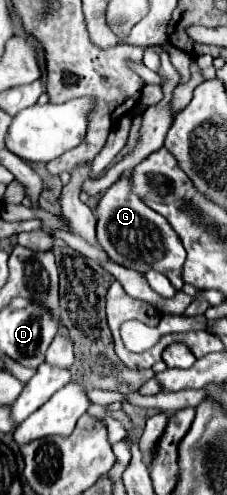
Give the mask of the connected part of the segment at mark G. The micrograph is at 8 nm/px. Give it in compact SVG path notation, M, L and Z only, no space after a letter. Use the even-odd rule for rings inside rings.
M132 170L124 172L118 182L114 182L100 198L96 206L96 216L98 216L98 244L106 250L112 262L132 268L138 272L148 272L148 270L158 270L168 276L172 286L176 290L182 290L182 264L186 250L178 238L178 234L172 230L170 222L148 208L140 196L132 192Z

